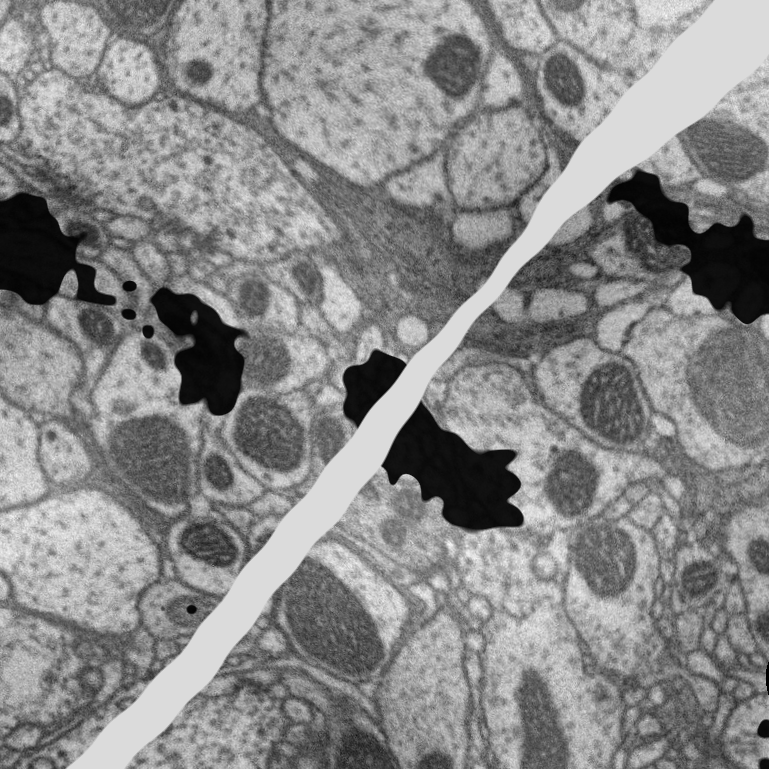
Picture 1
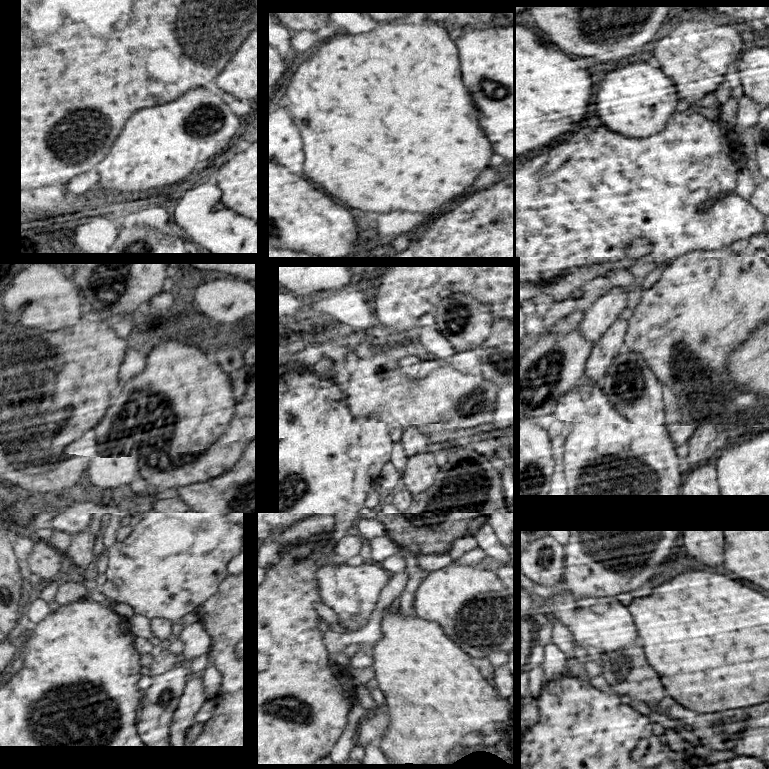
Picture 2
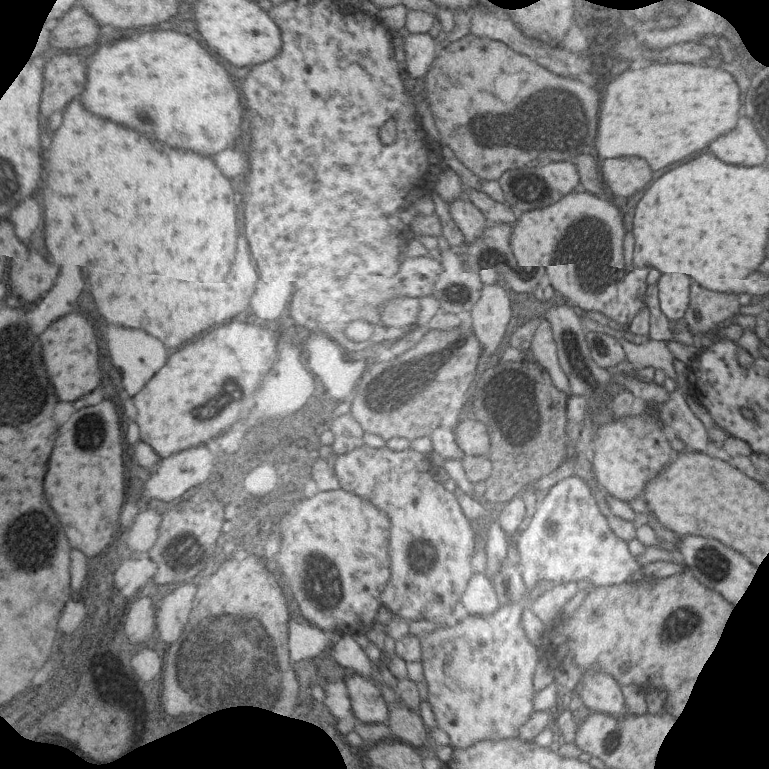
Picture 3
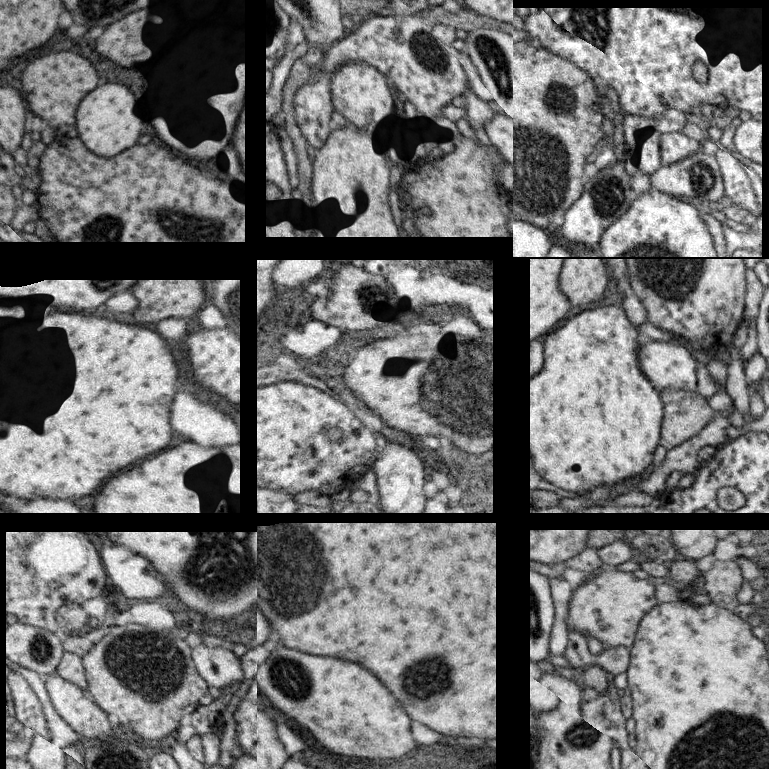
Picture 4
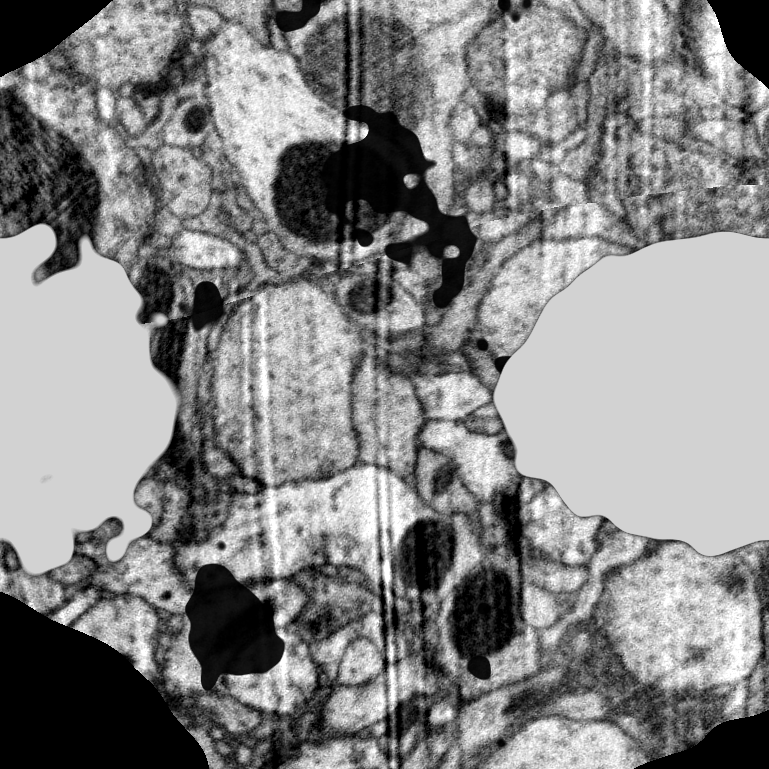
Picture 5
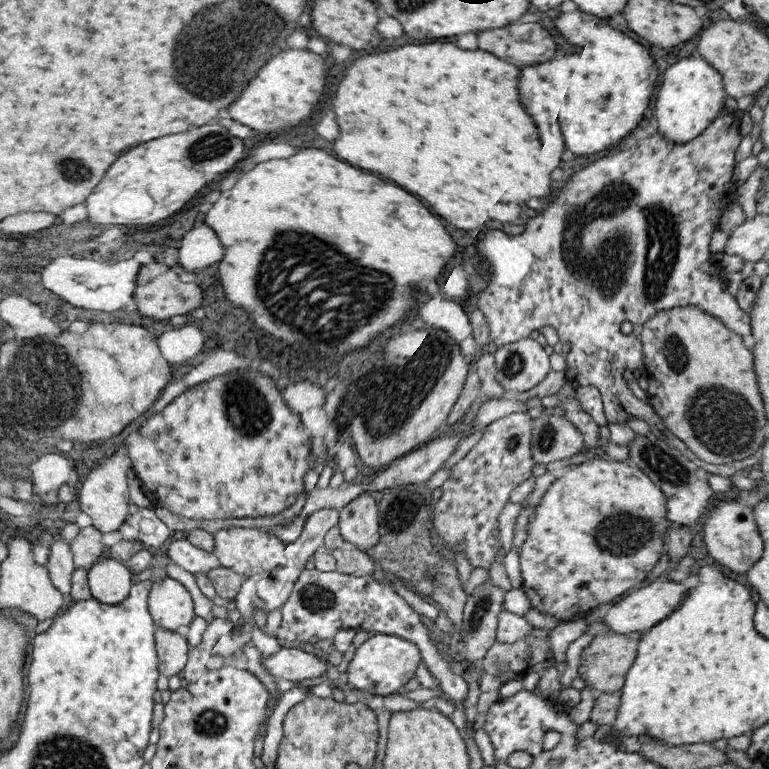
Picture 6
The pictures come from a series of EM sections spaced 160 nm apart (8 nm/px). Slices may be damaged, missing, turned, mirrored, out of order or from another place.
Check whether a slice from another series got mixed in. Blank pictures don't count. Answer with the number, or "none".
5

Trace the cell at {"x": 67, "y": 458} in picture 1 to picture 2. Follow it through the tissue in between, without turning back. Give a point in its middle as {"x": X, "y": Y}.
{"x": 702, "y": 537}

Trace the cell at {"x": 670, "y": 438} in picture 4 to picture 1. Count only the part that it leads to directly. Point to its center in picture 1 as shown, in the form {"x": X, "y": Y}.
{"x": 171, "y": 609}

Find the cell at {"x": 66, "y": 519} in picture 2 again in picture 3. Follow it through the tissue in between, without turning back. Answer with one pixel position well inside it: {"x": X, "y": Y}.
{"x": 367, "y": 695}

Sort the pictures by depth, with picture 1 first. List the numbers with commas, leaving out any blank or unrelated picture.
1, 2, 3, 4, 6

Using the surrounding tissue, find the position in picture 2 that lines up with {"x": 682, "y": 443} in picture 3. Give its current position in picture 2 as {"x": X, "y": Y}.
{"x": 481, "y": 660}

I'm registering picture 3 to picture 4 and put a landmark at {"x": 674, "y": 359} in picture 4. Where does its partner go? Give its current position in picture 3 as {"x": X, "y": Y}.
{"x": 674, "y": 284}

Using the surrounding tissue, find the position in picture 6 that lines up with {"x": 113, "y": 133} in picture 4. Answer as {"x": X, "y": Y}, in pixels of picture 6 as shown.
{"x": 676, "y": 105}

